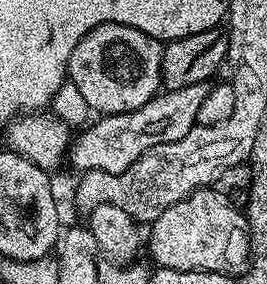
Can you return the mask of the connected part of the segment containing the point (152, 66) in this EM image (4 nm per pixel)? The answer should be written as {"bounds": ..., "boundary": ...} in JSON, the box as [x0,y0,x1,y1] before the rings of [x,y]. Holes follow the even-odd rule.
{"bounds":[67,22,162,114],"boundary":[[[108,22],[96,26],[71,52],[67,71],[68,81],[79,88],[90,111],[106,114],[126,114],[135,108],[143,108],[162,89],[160,38],[147,36],[139,28]],[[101,110],[101,111],[97,111]]]}

